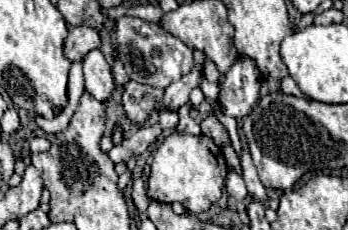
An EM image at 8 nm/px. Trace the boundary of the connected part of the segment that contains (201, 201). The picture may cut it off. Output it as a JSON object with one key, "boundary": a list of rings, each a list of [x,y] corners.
{"boundary":[[[173,131],[163,139],[163,143],[153,153],[151,175],[147,181],[147,195],[159,203],[181,203],[191,213],[207,211],[219,197],[225,187],[227,163],[221,149],[205,135],[189,135]]]}

